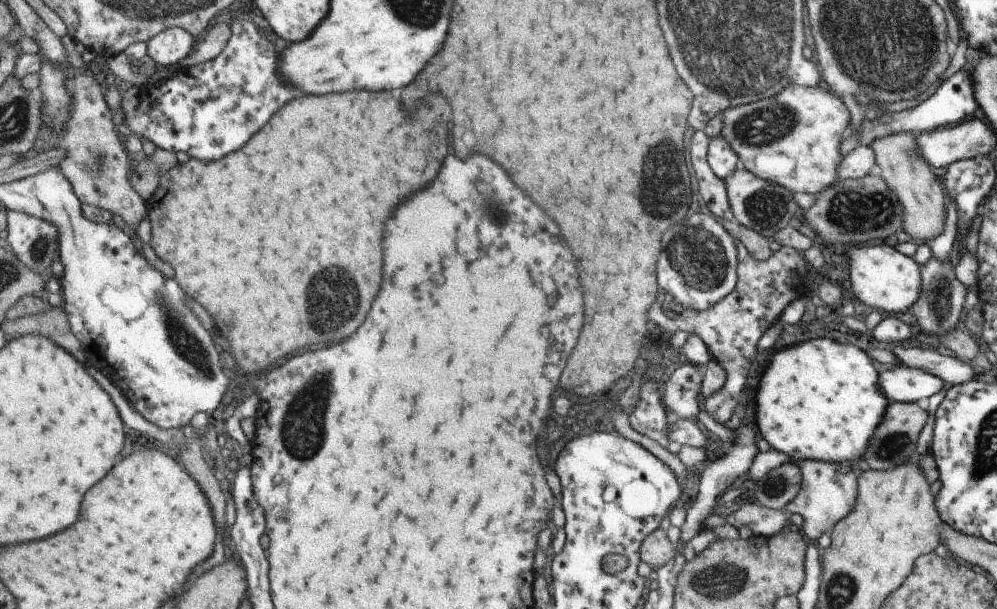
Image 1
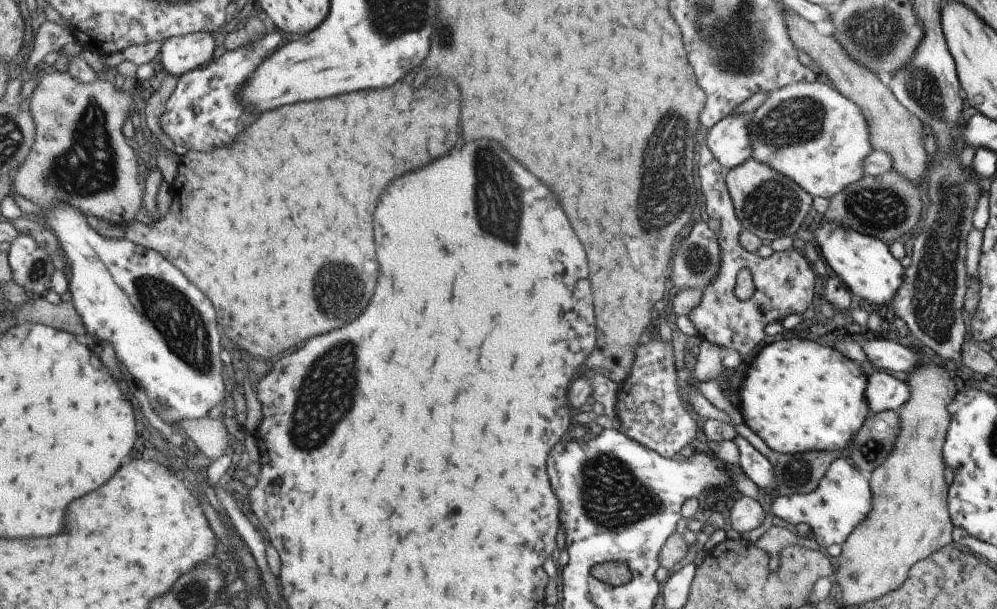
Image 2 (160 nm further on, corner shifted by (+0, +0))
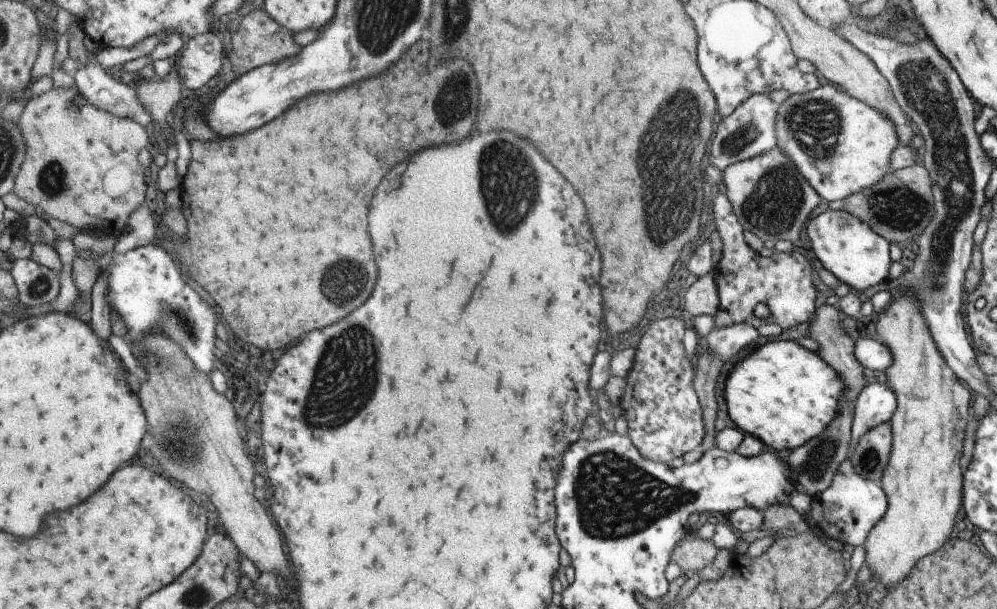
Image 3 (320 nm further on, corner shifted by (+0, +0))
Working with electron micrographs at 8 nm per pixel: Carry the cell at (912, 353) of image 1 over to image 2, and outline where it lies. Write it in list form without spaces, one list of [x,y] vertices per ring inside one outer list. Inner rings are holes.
[[[877,337],[864,340],[860,345],[866,359],[879,370],[888,374],[909,374],[919,363],[922,357],[919,352],[903,346],[895,340]]]

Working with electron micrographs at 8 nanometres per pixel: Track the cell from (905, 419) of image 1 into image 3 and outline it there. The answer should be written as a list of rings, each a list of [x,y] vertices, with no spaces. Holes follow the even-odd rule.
[[[889,422],[869,429],[858,440],[849,460],[858,477],[879,481],[887,464],[892,445]]]

